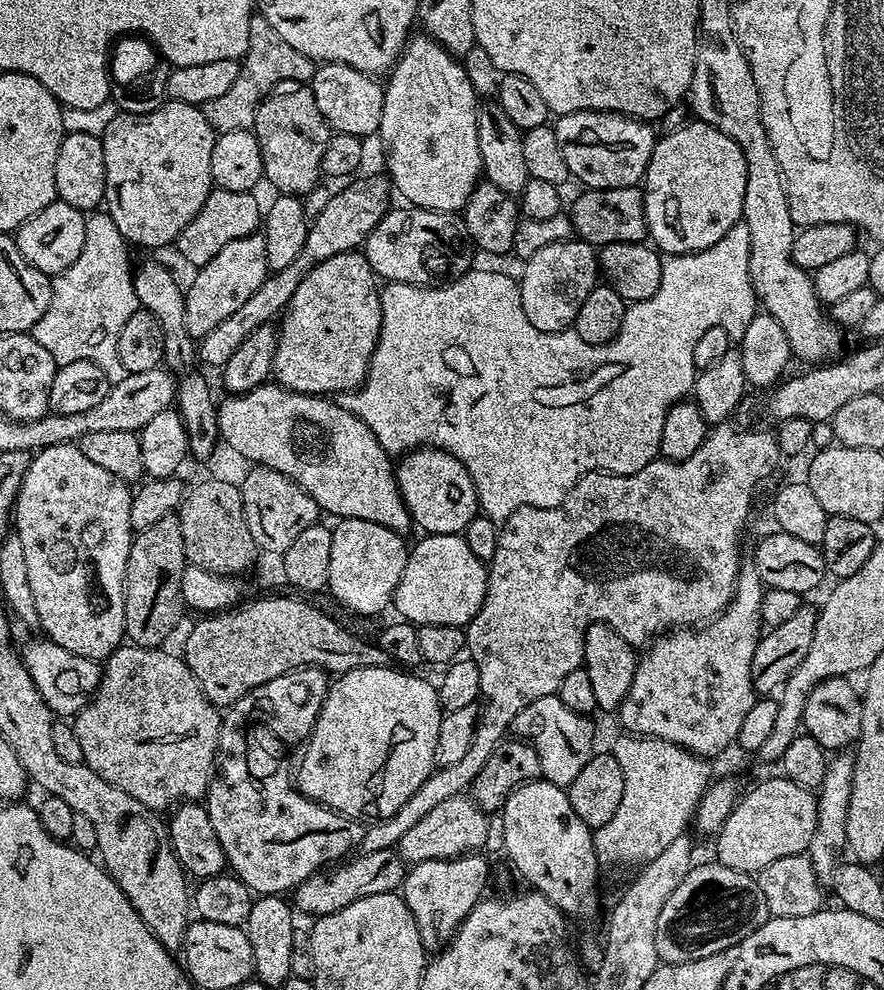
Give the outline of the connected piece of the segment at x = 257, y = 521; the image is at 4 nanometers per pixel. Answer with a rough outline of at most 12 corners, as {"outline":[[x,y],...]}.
{"outline":[[247,469],[238,487],[261,553],[282,554],[319,506],[286,474]]}

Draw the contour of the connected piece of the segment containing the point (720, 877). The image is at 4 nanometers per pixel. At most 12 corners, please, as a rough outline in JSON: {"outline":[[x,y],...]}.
{"outline":[[697,863],[658,914],[665,964],[710,958],[769,919],[755,875]]}

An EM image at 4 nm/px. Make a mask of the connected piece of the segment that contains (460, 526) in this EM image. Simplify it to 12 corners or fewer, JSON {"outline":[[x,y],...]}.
{"outline":[[441,448],[401,455],[396,485],[413,525],[463,533],[476,487]]}

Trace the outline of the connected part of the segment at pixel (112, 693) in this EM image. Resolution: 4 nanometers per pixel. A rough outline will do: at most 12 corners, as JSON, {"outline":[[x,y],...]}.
{"outline":[[131,642],[71,721],[88,768],[157,814],[207,797],[221,709]]}

